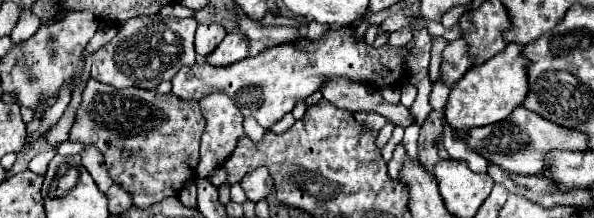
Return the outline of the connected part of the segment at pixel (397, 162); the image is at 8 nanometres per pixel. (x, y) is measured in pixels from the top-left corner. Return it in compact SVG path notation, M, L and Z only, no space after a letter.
M400 144L400 146L394 150L394 156L392 156L392 160L388 162L388 176L390 176L394 182L400 178L400 170L402 170L404 156L406 156L406 150L404 150L404 146Z

